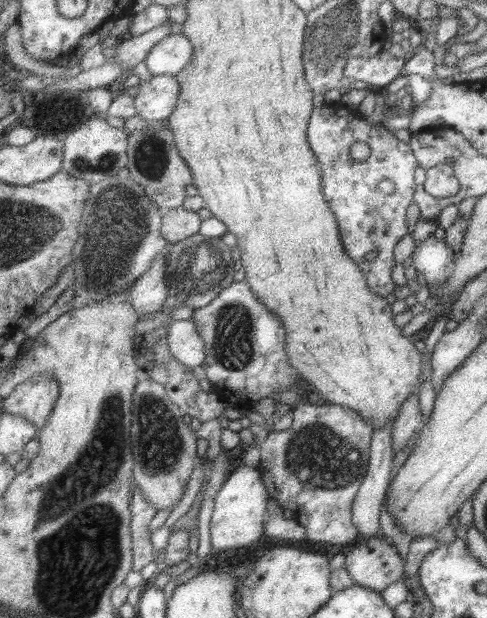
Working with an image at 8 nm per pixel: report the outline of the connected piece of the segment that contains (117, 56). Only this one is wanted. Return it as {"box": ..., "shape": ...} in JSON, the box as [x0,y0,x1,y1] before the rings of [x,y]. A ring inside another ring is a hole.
{"box":[112,21,171,67],"shape":[[[166,21],[141,36],[124,37],[119,41],[112,60],[121,63],[123,67],[137,65],[145,61],[151,49],[169,35],[171,35],[171,25],[169,25],[169,21]]]}

